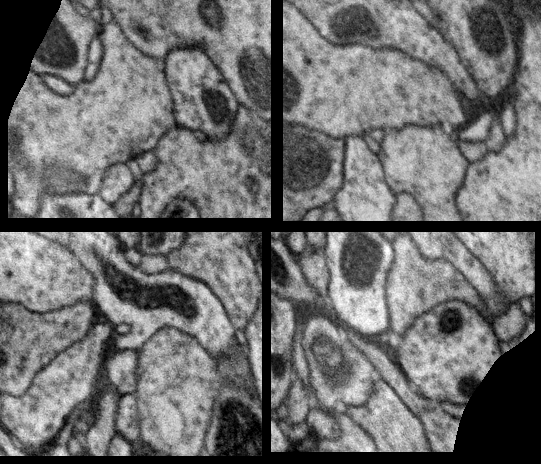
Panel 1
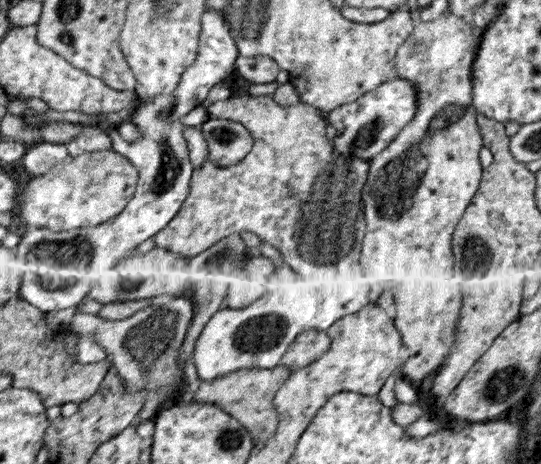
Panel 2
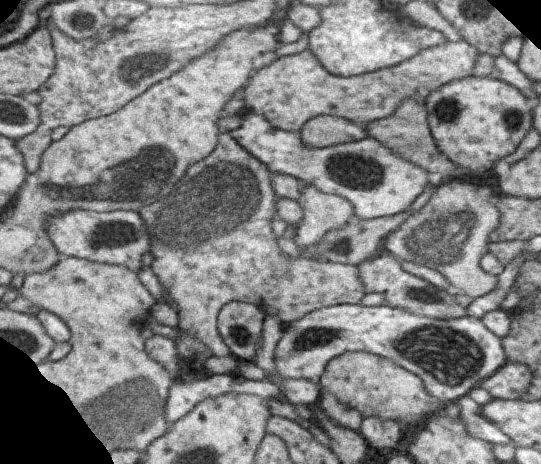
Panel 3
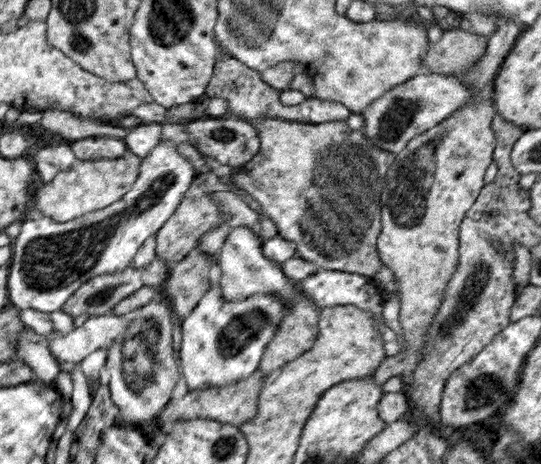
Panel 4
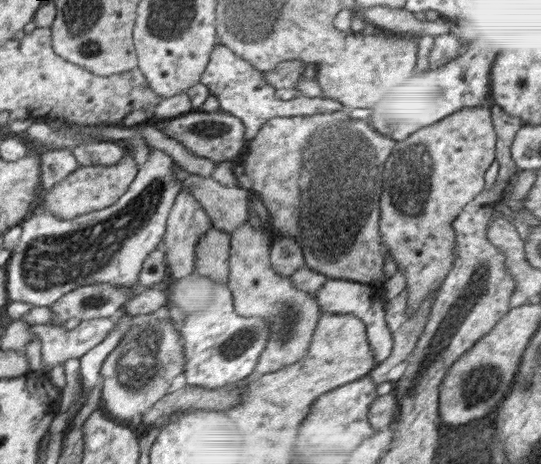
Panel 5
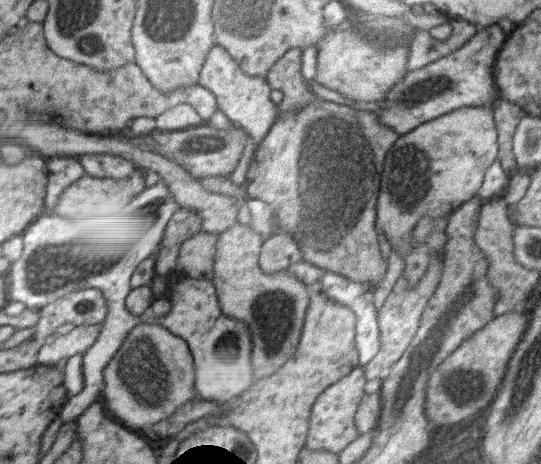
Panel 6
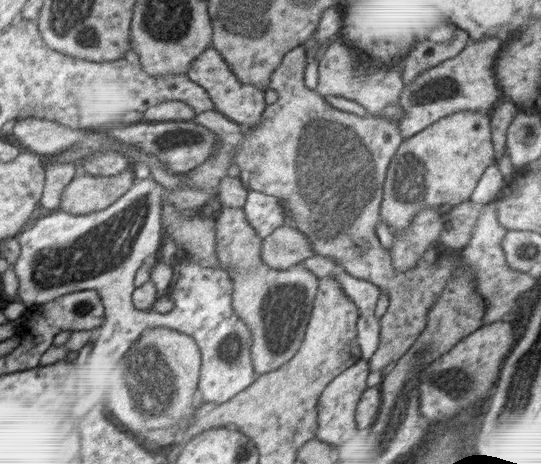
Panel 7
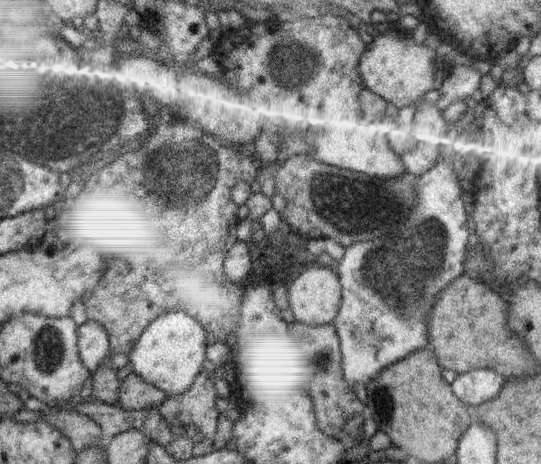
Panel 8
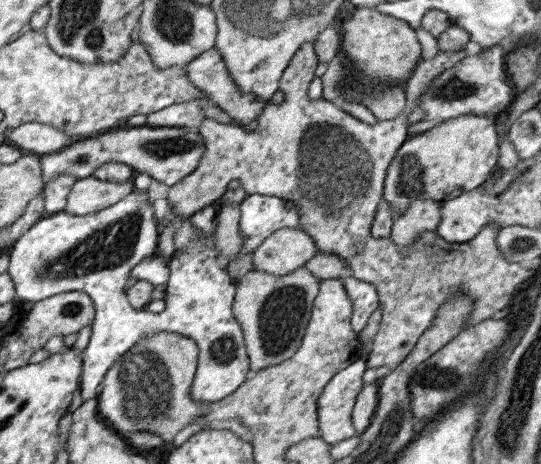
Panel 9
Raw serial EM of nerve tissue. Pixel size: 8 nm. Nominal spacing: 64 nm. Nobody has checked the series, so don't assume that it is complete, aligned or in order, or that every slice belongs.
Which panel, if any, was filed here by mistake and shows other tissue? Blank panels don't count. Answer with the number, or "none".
8

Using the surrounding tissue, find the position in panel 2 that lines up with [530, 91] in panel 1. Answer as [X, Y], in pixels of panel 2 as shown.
[465, 439]

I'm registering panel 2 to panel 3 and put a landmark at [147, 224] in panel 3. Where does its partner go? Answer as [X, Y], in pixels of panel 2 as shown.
[360, 154]

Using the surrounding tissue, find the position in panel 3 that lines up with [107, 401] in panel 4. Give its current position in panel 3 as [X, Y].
[507, 227]

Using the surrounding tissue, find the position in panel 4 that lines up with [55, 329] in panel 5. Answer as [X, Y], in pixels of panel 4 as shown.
[58, 332]

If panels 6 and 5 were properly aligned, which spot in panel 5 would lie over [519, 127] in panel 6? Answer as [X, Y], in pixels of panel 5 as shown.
[518, 132]

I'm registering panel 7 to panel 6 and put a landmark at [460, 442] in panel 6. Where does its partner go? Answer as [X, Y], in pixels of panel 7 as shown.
[458, 441]

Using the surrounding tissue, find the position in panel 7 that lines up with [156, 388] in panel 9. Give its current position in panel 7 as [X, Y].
[162, 390]

